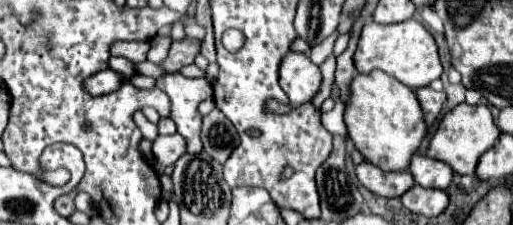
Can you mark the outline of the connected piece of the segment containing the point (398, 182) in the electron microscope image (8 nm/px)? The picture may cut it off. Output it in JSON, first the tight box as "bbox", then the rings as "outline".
{"bbox":[356,160,414,198],"outline":[[[366,160],[356,166],[356,176],[360,184],[366,186],[372,194],[378,194],[384,198],[400,198],[414,184],[414,178],[408,170],[384,172]]]}

